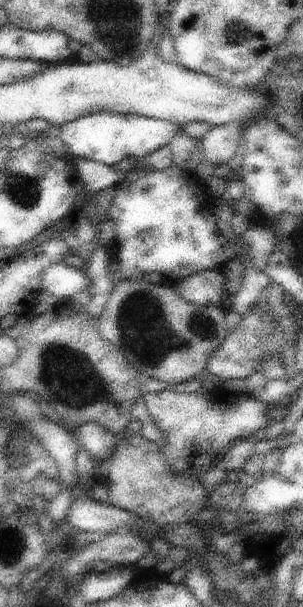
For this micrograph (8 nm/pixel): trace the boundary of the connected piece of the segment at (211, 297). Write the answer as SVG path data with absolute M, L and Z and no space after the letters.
M208 269L192 273L184 280L173 282L178 294L184 296L188 302L208 306L220 306L222 310L230 311L234 306L234 296L230 296L228 282L223 269Z

